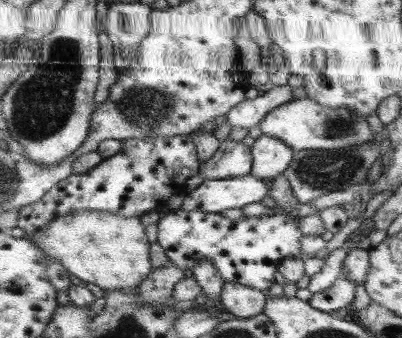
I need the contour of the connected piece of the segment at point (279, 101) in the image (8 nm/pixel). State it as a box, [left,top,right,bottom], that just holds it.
[226,84,293,133]

